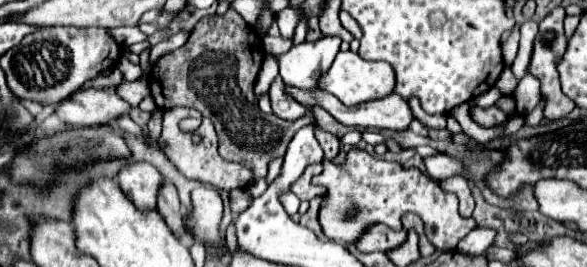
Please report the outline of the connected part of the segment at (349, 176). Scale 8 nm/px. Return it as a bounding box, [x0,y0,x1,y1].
[312,147,476,251]

